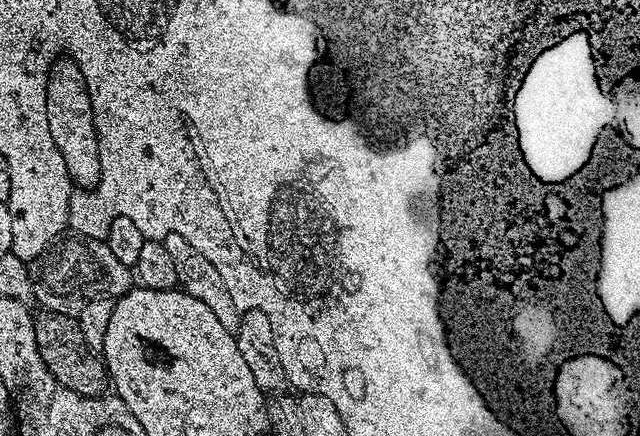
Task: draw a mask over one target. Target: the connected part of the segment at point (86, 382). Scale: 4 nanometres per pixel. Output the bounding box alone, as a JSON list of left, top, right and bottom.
[33,311,109,396]

